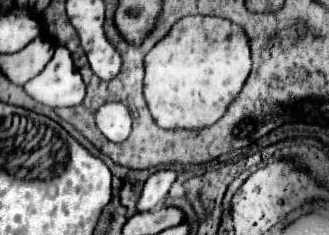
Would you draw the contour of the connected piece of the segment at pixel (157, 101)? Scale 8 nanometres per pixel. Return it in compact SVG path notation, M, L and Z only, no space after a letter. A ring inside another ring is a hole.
M183 17L175 29L145 55L143 95L155 123L163 129L199 129L219 121L251 73L249 39L241 25L219 17Z

